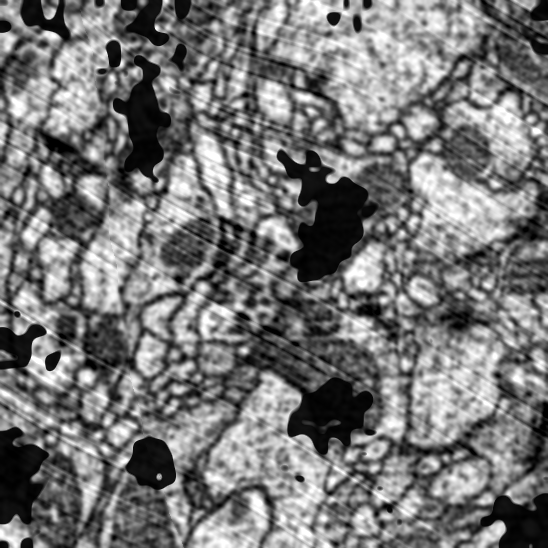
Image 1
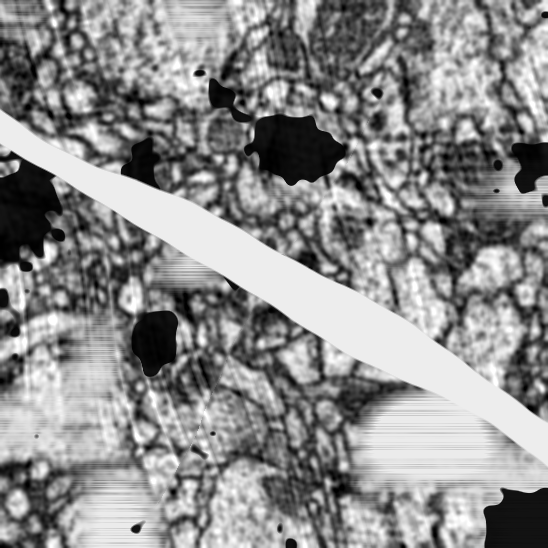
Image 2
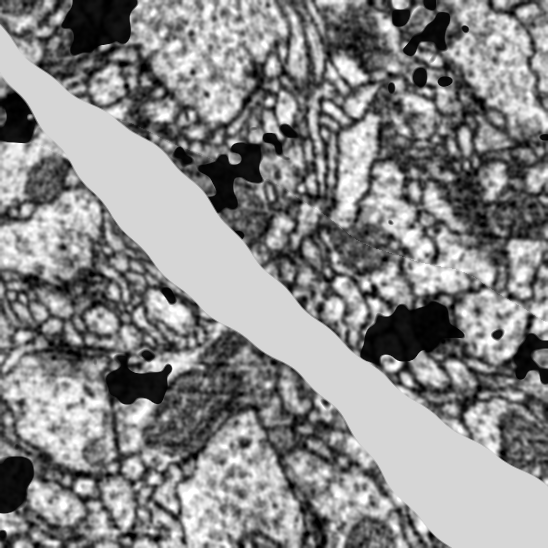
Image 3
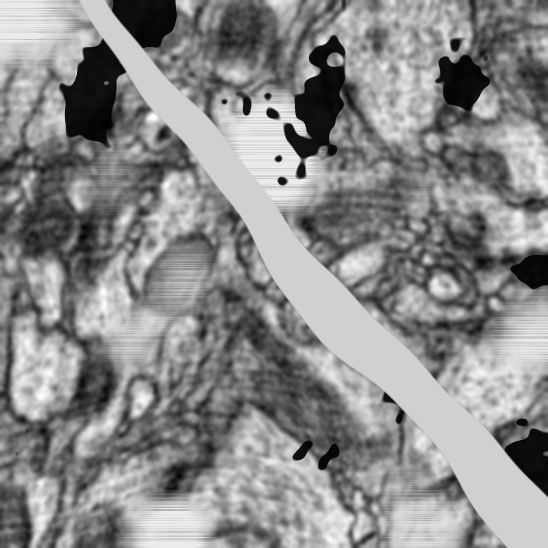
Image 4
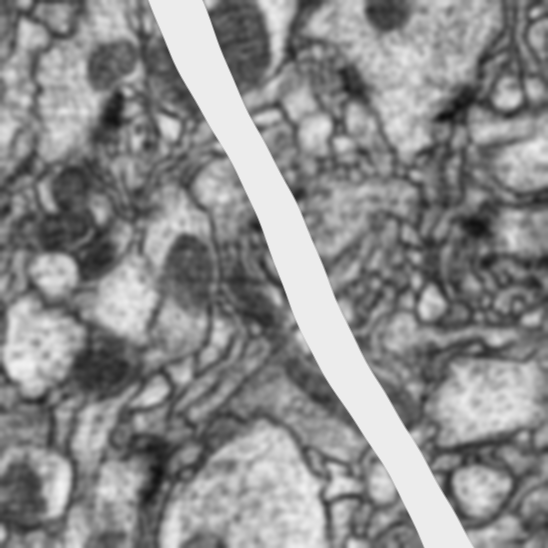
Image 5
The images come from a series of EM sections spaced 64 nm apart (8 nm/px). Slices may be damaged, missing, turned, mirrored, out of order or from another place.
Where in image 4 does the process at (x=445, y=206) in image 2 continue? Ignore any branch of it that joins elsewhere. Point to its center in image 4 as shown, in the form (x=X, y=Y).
(x=81, y=193)

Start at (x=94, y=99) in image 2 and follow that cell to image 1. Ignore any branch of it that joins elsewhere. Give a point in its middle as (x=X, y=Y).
(x=484, y=81)

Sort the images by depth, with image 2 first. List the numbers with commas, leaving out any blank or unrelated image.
2, 5, 4, 3, 1

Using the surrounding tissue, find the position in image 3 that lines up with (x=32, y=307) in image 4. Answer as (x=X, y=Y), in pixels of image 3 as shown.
(x=537, y=282)

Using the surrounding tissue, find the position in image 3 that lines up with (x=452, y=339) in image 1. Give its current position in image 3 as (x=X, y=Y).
(x=66, y=367)

